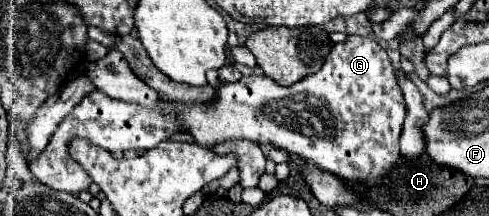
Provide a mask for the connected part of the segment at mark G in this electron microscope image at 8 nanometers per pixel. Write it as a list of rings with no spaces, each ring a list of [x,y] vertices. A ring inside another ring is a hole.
[[[349,35],[343,43],[335,43],[333,51],[325,65],[289,87],[277,85],[269,77],[241,77],[237,83],[219,83],[217,75],[211,73],[211,85],[215,89],[215,97],[209,103],[177,103],[169,99],[159,99],[157,107],[145,109],[137,103],[117,101],[101,91],[89,93],[57,127],[53,137],[49,139],[41,157],[33,159],[29,165],[31,173],[51,189],[57,191],[87,191],[91,185],[91,177],[83,173],[81,163],[69,155],[69,143],[75,137],[93,141],[93,145],[111,151],[125,151],[125,149],[153,149],[157,143],[167,141],[175,133],[189,133],[197,145],[205,149],[213,149],[219,143],[233,141],[233,139],[247,139],[259,145],[269,145],[275,149],[283,149],[287,153],[301,155],[305,161],[319,165],[321,169],[341,175],[345,179],[359,179],[365,183],[379,183],[397,163],[399,157],[399,135],[403,123],[403,95],[397,87],[397,77],[393,73],[393,65],[385,53],[385,49],[367,37]]]

